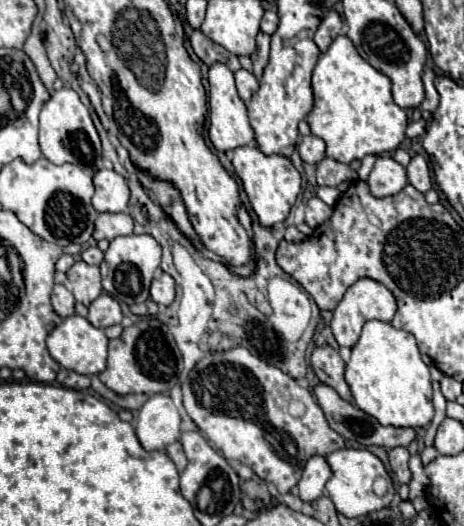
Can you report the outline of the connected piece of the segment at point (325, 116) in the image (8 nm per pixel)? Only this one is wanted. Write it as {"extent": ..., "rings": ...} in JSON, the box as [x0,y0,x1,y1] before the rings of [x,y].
{"extent":[308,36,408,164],"rings":[[[338,36],[318,58],[312,74],[314,108],[308,124],[314,136],[326,142],[326,156],[344,164],[362,160],[366,154],[392,152],[404,140],[408,116],[394,104],[390,78],[372,68],[354,48],[348,36]]]}

